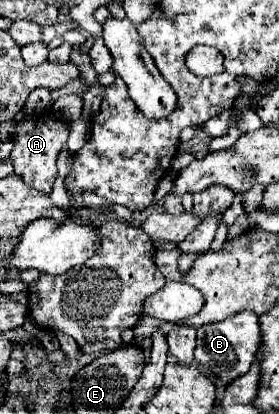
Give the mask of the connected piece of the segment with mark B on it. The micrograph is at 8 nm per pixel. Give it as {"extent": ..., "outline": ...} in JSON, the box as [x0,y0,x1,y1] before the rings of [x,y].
{"extent":[195,311,261,383],"outline":[[[239,311],[239,315],[231,315],[225,321],[209,323],[197,329],[195,359],[209,377],[219,379],[223,383],[231,383],[233,379],[249,371],[251,363],[257,357],[259,343],[261,343],[261,333],[259,333],[257,315],[253,311]]]}

